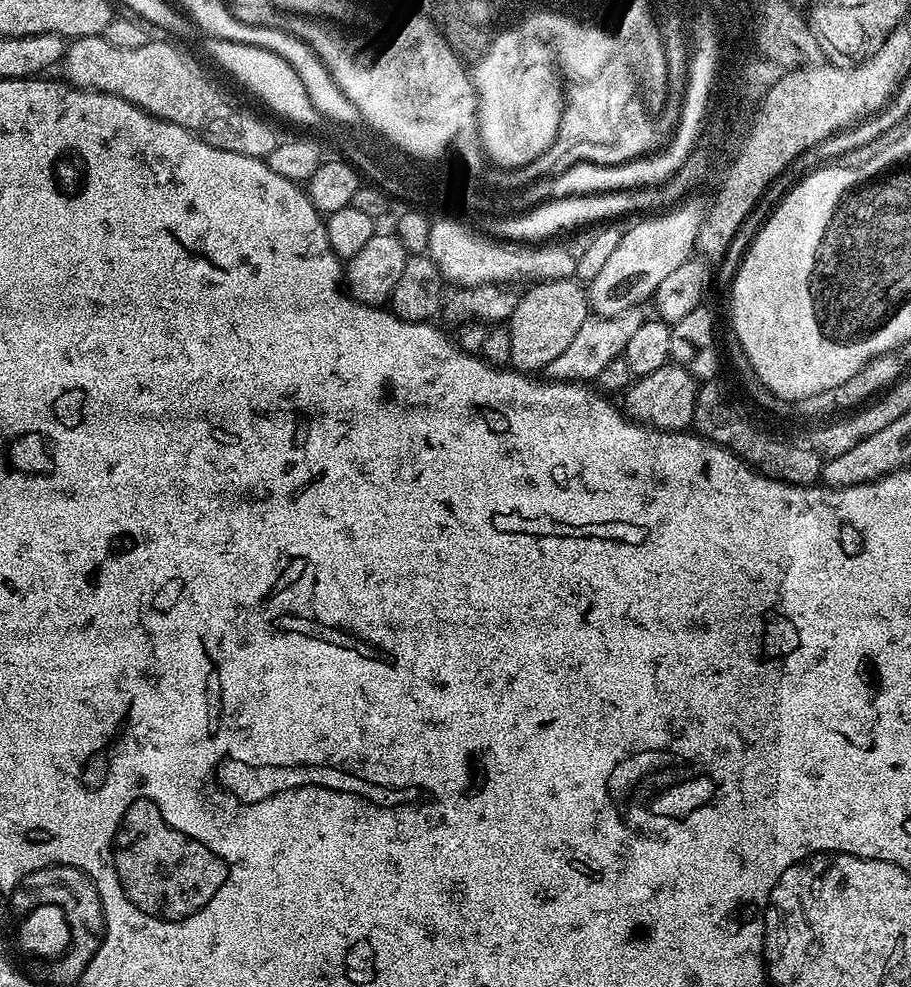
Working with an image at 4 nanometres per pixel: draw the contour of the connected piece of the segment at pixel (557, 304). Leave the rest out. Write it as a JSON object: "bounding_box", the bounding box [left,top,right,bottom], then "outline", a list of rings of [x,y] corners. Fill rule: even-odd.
{"bounding_box":[506,279,590,374],"outline":[[[575,279],[546,280],[533,283],[529,288],[532,289],[526,294],[524,292],[519,297],[517,305],[514,306],[512,316],[506,321],[508,358],[511,367],[515,371],[536,374],[539,373],[539,368],[540,371],[547,369],[548,364],[554,362],[554,358],[558,358],[558,354],[562,354],[562,350],[566,350],[566,346],[570,346],[570,341],[574,339],[574,334],[578,334],[578,330],[582,330],[582,322],[588,320],[590,309],[585,285]]]}

